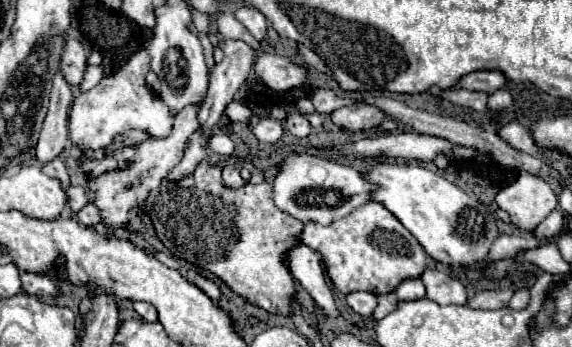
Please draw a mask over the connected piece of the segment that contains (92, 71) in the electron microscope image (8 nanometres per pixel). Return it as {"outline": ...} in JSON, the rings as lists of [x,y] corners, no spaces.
{"outline":[[[88,67],[88,69],[86,69],[86,75],[84,75],[82,83],[80,83],[80,91],[92,89],[102,77],[104,77],[104,69],[102,69],[102,67]]]}

